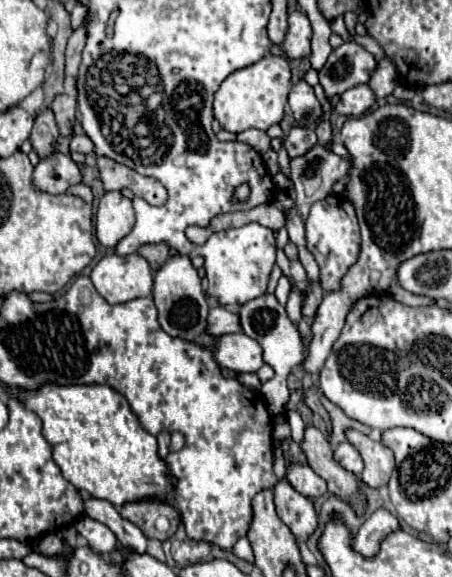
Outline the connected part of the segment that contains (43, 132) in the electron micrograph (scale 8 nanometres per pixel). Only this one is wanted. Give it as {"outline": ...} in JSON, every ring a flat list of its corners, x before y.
{"outline":[[50,109,40,111,34,117,34,129,32,129,30,141,42,159,52,155,52,143,58,139,58,135,60,133,58,133,58,127,54,121,54,113]]}

